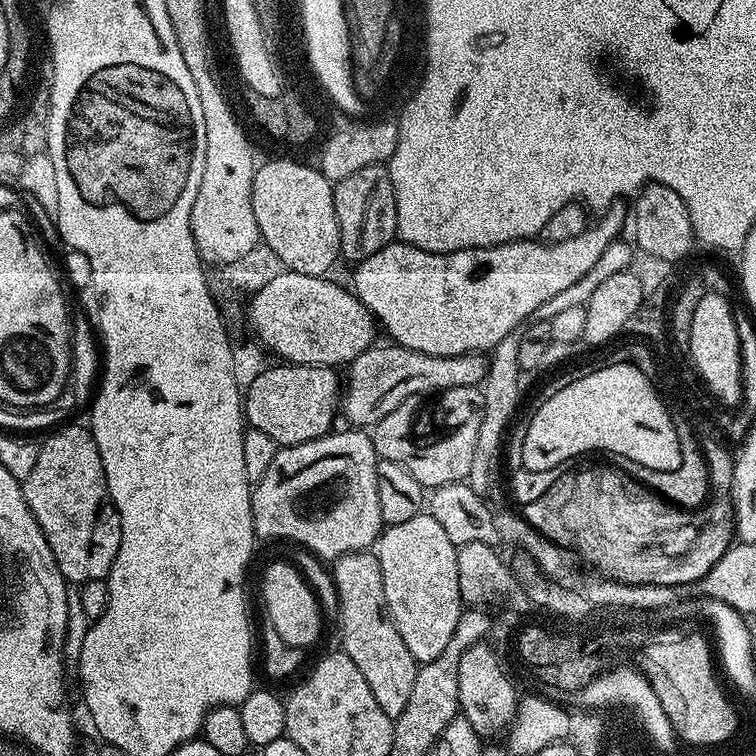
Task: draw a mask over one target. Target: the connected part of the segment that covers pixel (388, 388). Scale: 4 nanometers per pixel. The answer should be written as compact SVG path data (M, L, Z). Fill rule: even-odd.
M389 343L388 348L380 347L367 348L347 365L348 380L346 376L346 383L342 388L342 412L343 415L348 415L348 420L352 423L349 425L374 426L379 420L386 418L386 414L416 398L412 396L427 397L458 386L474 388L483 385L488 379L489 357L478 352L467 352L461 356L435 356L401 348L393 343Z

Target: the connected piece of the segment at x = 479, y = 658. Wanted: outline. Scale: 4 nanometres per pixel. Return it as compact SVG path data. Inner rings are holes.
M488 642L470 646L470 650L462 654L462 662L458 662L458 698L463 719L474 726L481 738L496 736L500 731L501 735L511 725L512 718L516 715L518 691Z

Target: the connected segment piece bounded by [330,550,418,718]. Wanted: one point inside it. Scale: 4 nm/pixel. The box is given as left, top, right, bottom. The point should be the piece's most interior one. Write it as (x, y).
(368, 636)

